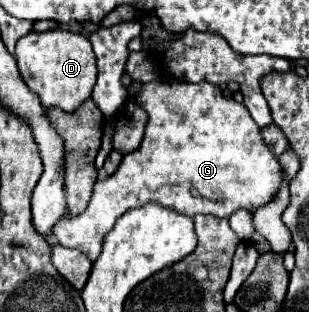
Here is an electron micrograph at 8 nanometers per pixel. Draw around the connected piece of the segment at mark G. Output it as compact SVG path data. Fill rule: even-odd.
M155 79L141 87L137 101L149 113L149 123L141 145L123 155L119 169L103 181L97 181L93 187L93 197L89 207L81 215L65 213L51 229L59 245L77 249L95 261L101 253L103 237L113 229L115 221L129 209L141 207L145 203L159 203L187 217L199 213L213 215L219 219L231 217L239 209L257 211L267 205L279 191L285 173L277 157L263 143L257 123L251 119L247 107L233 99L223 97L221 89L213 83L183 83L175 79Z

